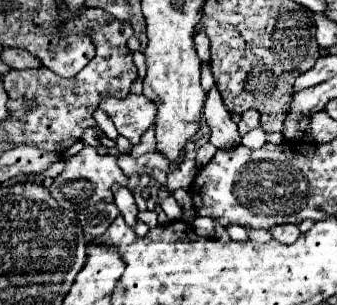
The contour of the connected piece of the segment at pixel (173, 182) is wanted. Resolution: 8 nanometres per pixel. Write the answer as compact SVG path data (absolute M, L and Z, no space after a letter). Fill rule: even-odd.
M192 159L180 161L180 163L174 167L174 171L168 175L166 187L168 187L170 191L176 191L176 189L180 189L180 187L190 187L196 171L198 171L198 165L196 165Z

